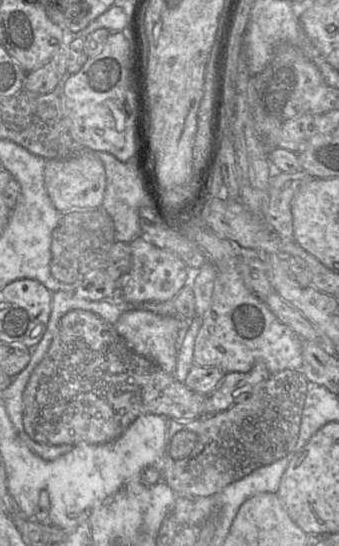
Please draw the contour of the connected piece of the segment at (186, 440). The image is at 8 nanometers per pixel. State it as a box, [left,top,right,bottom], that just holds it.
[162,370,311,497]

